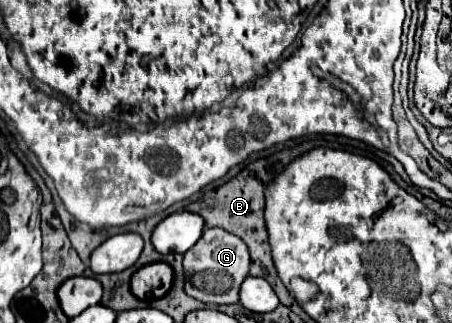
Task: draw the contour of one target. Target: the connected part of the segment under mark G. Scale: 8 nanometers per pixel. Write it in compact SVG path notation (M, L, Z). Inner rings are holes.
M214 227L214 229L204 229L202 241L198 241L194 249L184 253L182 265L184 265L186 295L206 305L230 305L230 303L238 303L240 283L248 277L250 253L240 237Z

